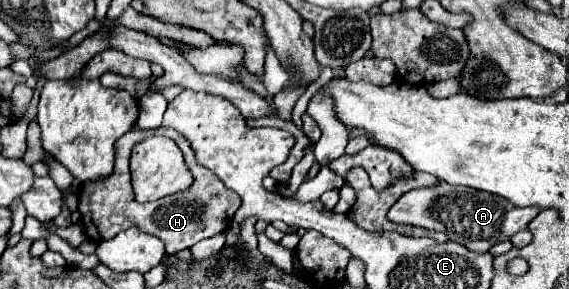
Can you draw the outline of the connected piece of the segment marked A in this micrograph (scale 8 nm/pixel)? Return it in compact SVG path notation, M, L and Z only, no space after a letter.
M440 181L440 185L436 187L414 189L402 195L388 211L388 219L394 223L442 231L448 235L450 241L456 241L476 253L486 253L496 243L508 241L514 233L524 231L528 223L538 215L538 211L540 209L536 207L518 209L502 197L496 197L484 191L476 191L470 187L460 187L460 185L454 187L454 185Z

